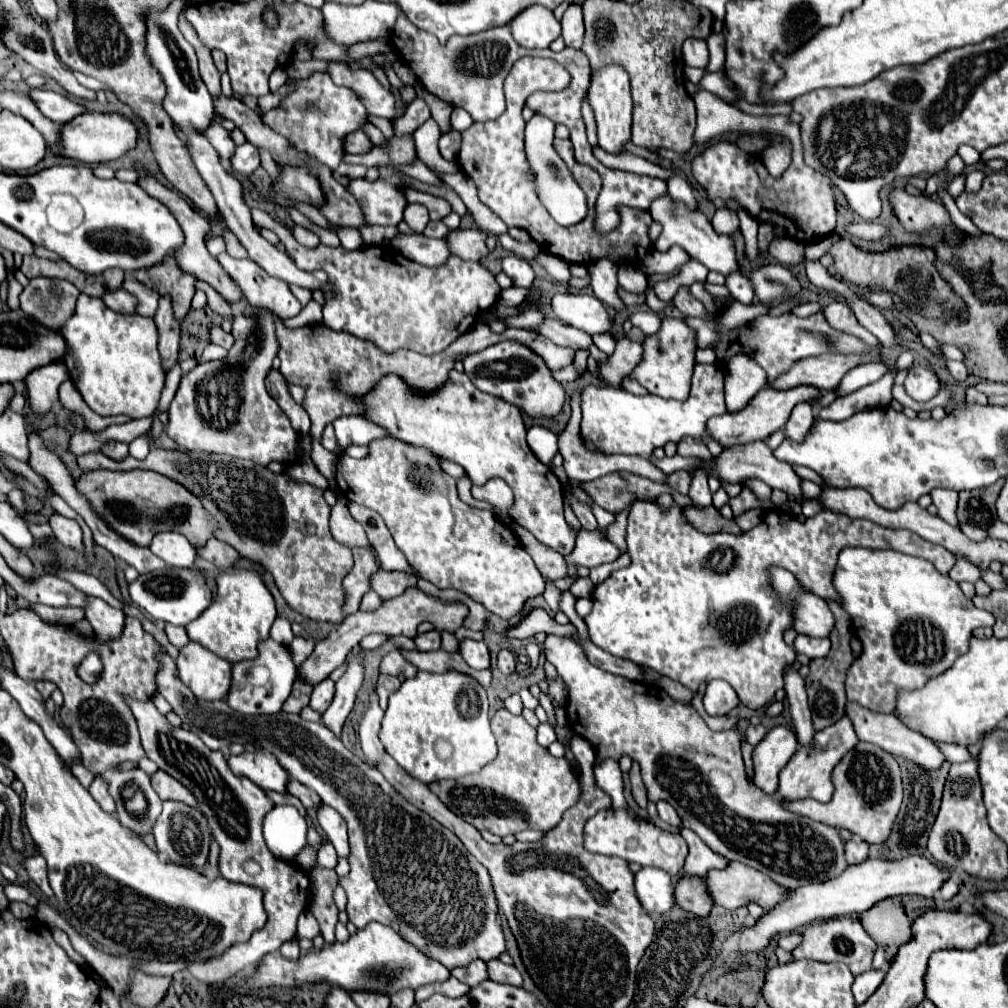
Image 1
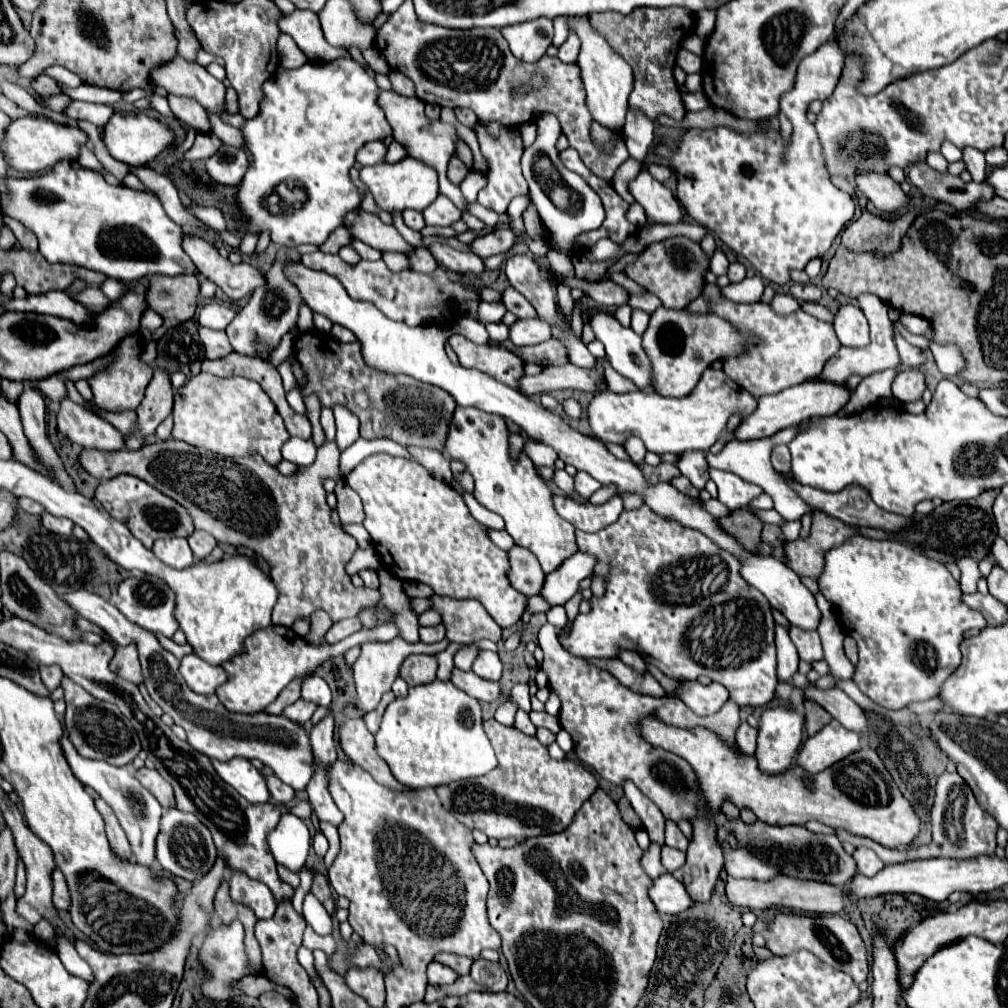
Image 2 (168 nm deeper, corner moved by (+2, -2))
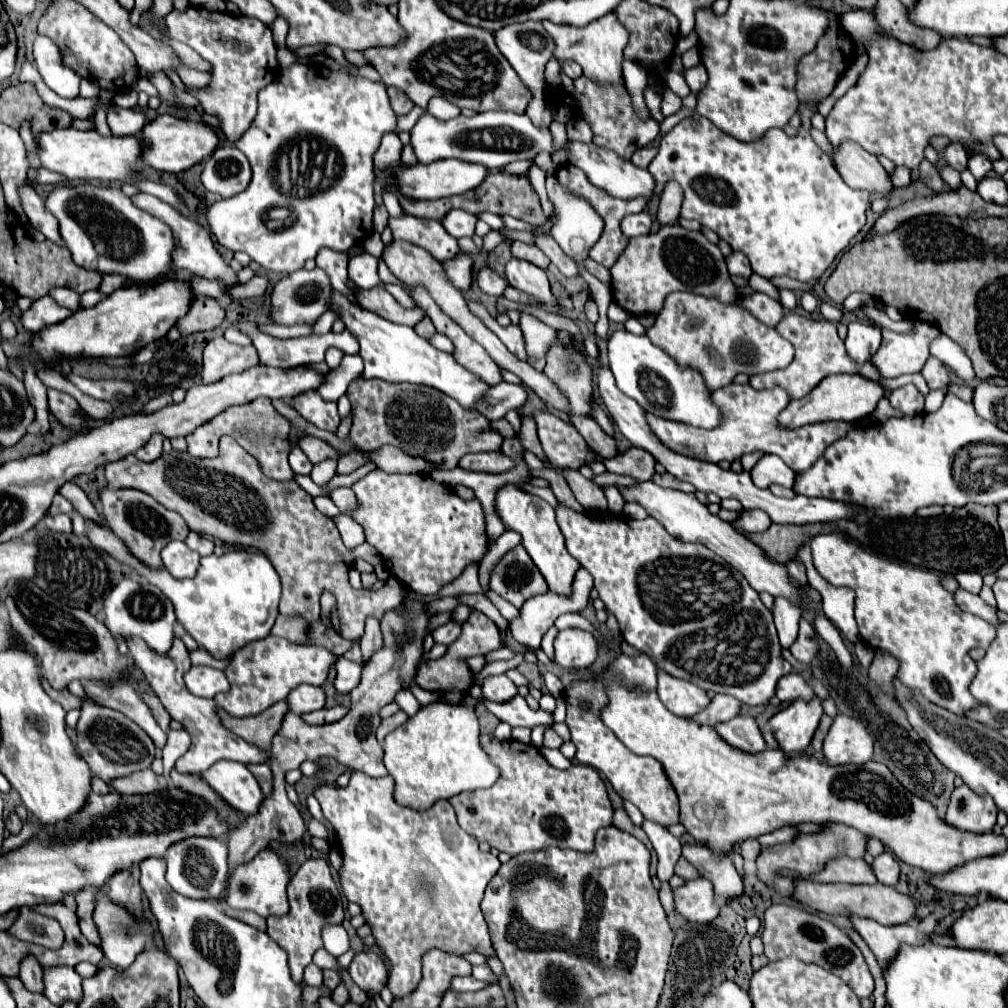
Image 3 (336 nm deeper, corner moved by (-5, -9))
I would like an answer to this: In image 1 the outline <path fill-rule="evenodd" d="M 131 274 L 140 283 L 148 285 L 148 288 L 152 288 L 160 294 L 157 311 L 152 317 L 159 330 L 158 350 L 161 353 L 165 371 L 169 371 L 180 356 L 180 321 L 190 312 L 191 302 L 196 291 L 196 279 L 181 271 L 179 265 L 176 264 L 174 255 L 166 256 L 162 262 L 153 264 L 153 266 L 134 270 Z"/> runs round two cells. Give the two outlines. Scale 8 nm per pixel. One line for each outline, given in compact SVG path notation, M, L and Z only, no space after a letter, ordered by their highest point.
M174 255L166 256L162 262L153 266L134 270L131 274L158 294L171 296L174 316L179 321L190 312L196 279L181 271Z
M160 295L155 315L155 324L159 330L158 350L161 353L165 371L169 371L180 356L180 321L175 318L172 298Z

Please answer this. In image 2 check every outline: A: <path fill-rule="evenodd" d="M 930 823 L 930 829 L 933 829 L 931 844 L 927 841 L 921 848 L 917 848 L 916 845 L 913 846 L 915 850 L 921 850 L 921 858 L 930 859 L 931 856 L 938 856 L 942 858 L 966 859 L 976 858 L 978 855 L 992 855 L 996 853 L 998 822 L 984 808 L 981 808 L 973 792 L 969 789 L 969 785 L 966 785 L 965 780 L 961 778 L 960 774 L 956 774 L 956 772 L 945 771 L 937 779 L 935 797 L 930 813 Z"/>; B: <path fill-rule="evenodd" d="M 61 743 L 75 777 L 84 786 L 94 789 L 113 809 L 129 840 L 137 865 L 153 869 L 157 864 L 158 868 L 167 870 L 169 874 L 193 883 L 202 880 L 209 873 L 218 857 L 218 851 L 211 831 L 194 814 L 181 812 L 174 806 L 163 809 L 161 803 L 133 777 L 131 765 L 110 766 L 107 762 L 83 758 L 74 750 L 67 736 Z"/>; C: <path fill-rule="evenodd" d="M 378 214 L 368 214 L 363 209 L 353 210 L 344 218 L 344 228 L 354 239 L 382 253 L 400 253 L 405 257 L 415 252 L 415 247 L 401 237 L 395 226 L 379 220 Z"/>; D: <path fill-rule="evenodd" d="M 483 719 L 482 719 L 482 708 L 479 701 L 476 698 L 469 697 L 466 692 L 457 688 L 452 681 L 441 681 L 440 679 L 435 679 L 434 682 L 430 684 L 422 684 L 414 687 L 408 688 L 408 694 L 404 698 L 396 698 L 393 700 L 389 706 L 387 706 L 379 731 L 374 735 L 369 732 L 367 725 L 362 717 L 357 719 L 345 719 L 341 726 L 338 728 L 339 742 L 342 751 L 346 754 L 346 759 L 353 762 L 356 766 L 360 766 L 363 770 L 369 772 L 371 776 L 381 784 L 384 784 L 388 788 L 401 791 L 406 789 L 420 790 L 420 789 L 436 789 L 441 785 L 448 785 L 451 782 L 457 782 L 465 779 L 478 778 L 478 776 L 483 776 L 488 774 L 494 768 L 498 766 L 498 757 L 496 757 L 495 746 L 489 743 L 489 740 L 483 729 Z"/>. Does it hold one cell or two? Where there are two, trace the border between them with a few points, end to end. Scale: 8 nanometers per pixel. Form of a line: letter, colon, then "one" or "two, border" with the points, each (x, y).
A: one
B: two, border (164, 809), (161, 813), (159, 831), (155, 839), (156, 863)
C: one
D: two, border (374, 735), (376, 753), (388, 766), (389, 772), (406, 788)

